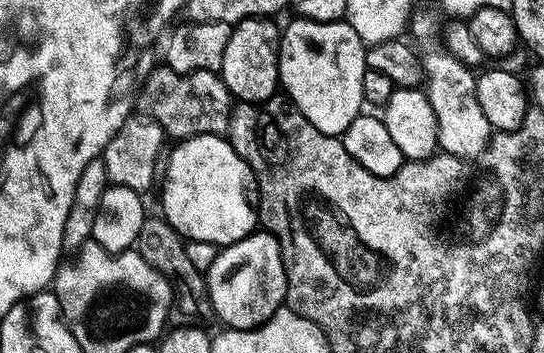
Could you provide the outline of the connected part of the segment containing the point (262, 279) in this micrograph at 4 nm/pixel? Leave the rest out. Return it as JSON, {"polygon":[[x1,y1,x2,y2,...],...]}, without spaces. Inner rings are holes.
{"polygon":[[253,232,234,244,223,247,206,273,208,299,212,302,212,313,224,321,225,327,234,330,253,330,261,326,275,310,285,305,288,296,288,281,278,240,267,232]]}

